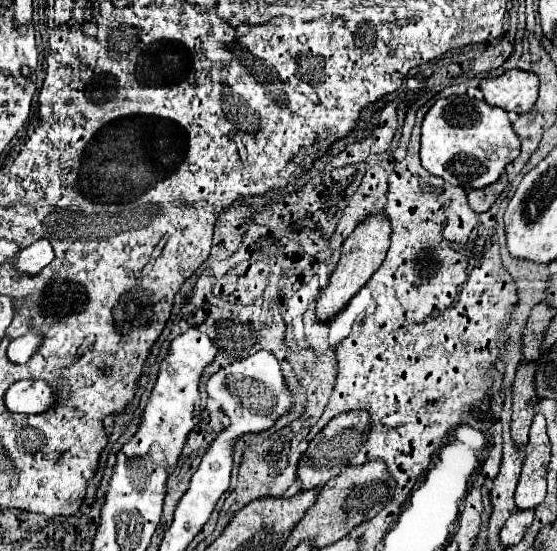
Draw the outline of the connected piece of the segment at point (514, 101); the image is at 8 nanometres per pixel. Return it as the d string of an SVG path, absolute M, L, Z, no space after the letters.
M511 69L501 77L483 79L481 91L485 101L493 107L501 107L513 113L527 113L537 101L539 79L529 71Z

